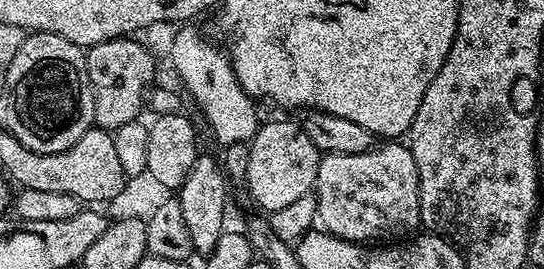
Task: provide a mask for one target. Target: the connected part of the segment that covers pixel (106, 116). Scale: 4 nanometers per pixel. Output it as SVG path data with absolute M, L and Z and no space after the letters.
M130 36L109 38L85 51L86 75L94 92L94 126L99 130L113 132L120 124L135 121L147 101L154 78L154 58L134 41L138 40Z

